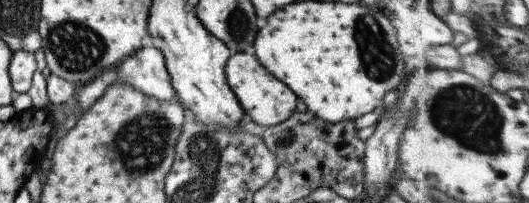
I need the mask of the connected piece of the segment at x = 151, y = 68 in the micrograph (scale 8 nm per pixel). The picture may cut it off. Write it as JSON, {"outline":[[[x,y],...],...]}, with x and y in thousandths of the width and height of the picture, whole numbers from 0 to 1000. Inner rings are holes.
{"outline":[[[268,232],[223,315],[221,389],[299,493],[329,473],[310,286],[295,232]]]}

